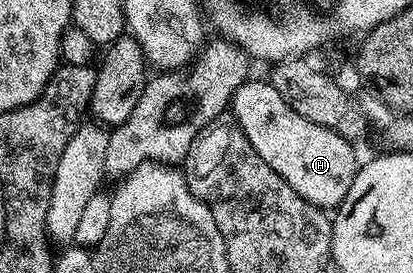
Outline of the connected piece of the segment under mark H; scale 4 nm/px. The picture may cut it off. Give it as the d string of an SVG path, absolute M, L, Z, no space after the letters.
M267 80L244 81L242 87L238 87L238 91L234 91L232 96L230 117L239 125L246 139L250 139L256 154L266 163L270 163L270 167L278 171L278 175L282 175L282 179L286 179L286 183L290 183L290 187L294 187L294 191L302 195L302 199L306 199L311 205L320 206L325 211L335 210L346 199L346 191L350 191L358 168L356 153L352 150L353 144L336 133L335 129L319 126L318 123L298 115Z

